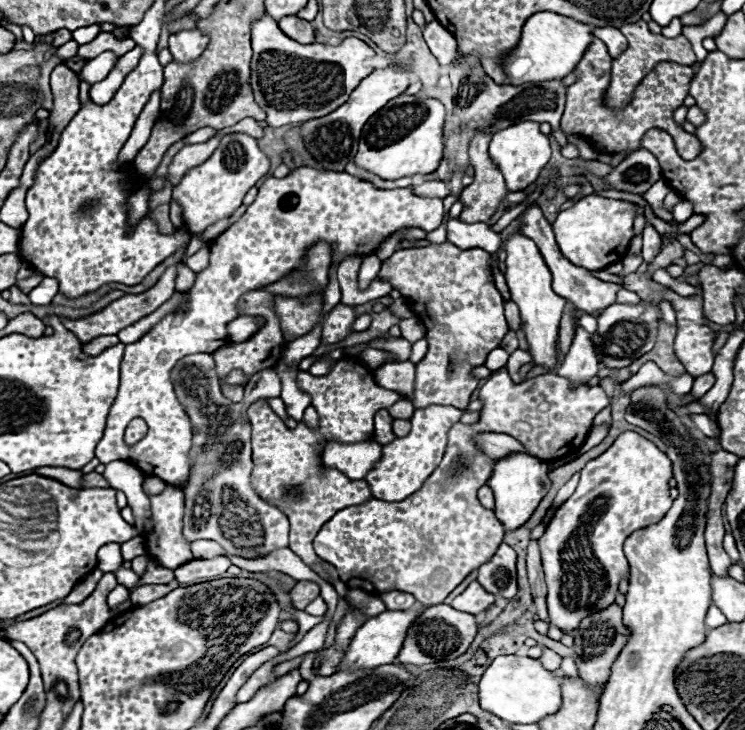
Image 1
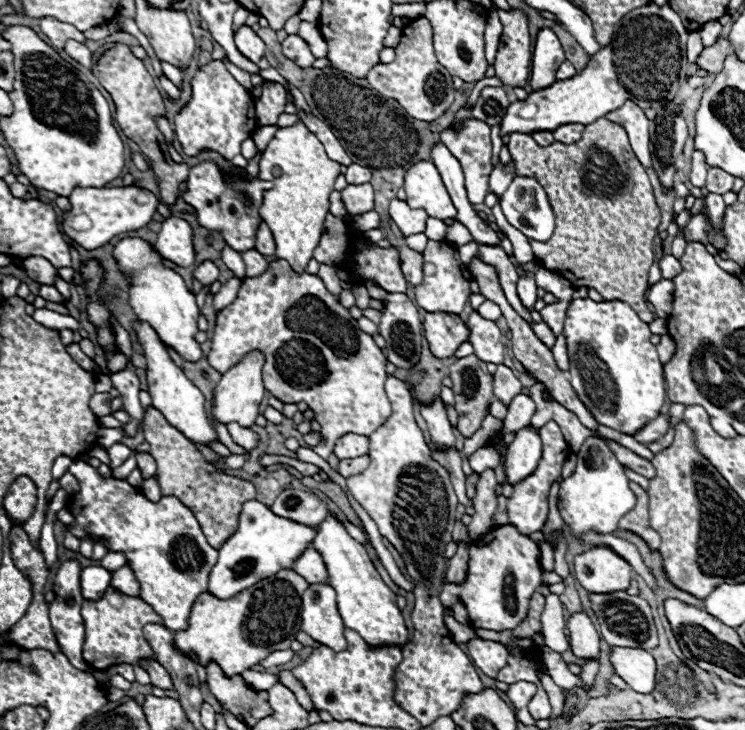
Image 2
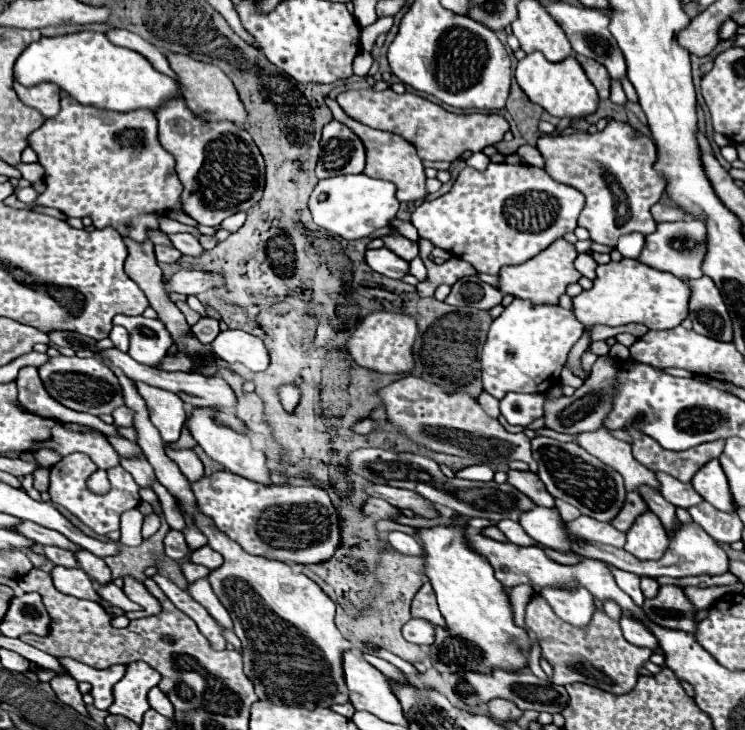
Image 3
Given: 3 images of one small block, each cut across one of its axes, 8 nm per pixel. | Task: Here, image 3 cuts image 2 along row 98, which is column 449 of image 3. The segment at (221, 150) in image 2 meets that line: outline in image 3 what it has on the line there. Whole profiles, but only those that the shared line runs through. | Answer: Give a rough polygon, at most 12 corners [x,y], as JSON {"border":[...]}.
{"border":[[526,164],[466,166],[410,222],[496,274],[576,230],[584,196]]}

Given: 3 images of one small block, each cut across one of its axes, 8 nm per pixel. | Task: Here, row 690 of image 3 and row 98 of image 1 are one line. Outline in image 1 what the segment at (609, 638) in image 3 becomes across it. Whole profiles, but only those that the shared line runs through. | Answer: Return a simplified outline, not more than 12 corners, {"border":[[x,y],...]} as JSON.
{"border":[[620,28],[630,46],[612,64],[604,102],[618,110],[656,64],[696,62],[684,36]]}

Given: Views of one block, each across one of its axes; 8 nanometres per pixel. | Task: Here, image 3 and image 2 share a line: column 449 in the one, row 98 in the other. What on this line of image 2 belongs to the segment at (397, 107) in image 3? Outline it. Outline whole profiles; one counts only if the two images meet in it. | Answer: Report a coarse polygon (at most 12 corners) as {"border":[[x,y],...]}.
{"border":[[126,44],[94,52],[92,74],[116,124],[150,158],[174,204],[190,168],[172,162],[156,118],[166,116],[144,62]]}

